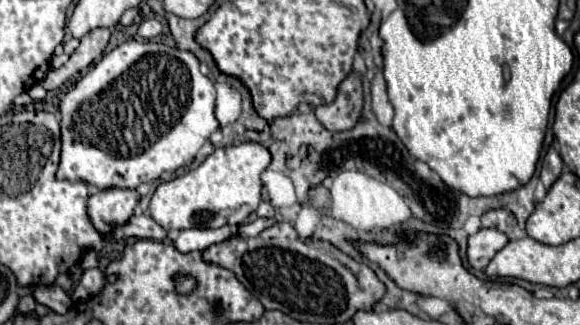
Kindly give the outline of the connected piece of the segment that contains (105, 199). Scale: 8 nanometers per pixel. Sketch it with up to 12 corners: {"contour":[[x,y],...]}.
{"contour":[[98,189],[88,215],[104,233],[124,223],[138,203],[136,189]]}

